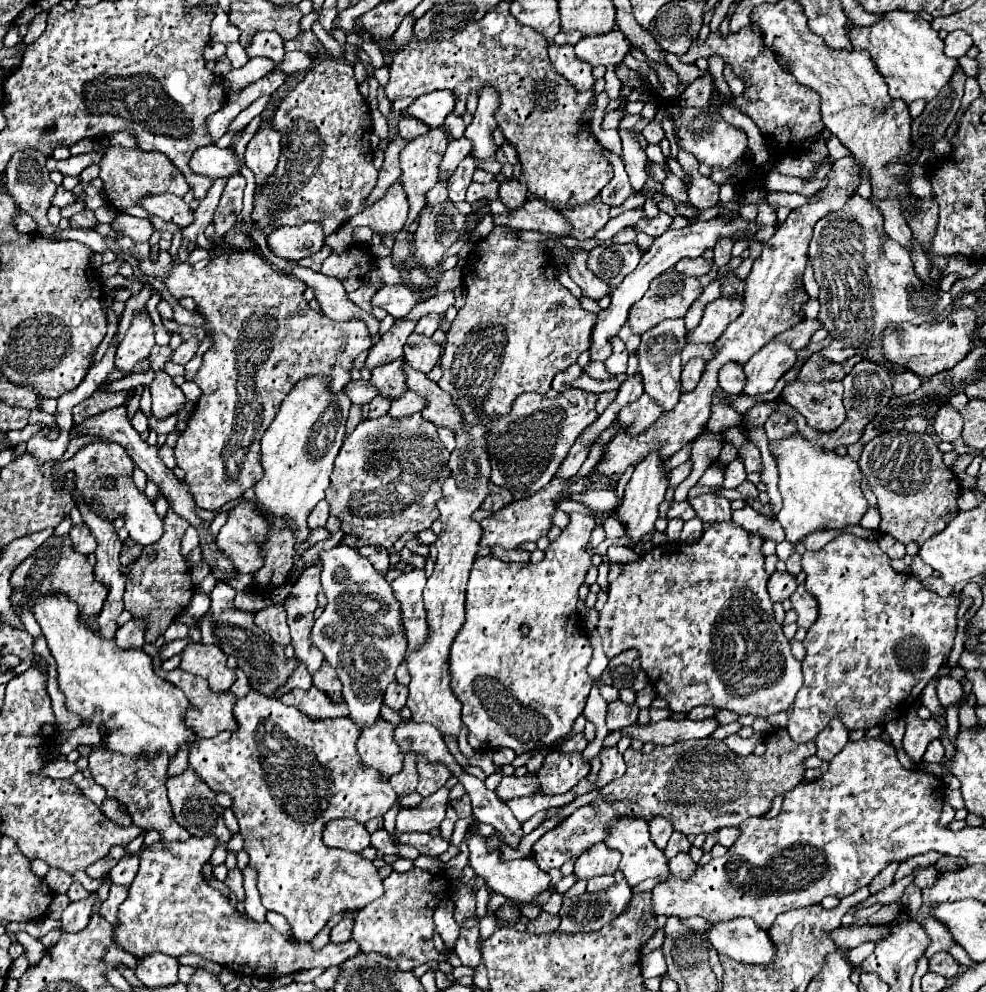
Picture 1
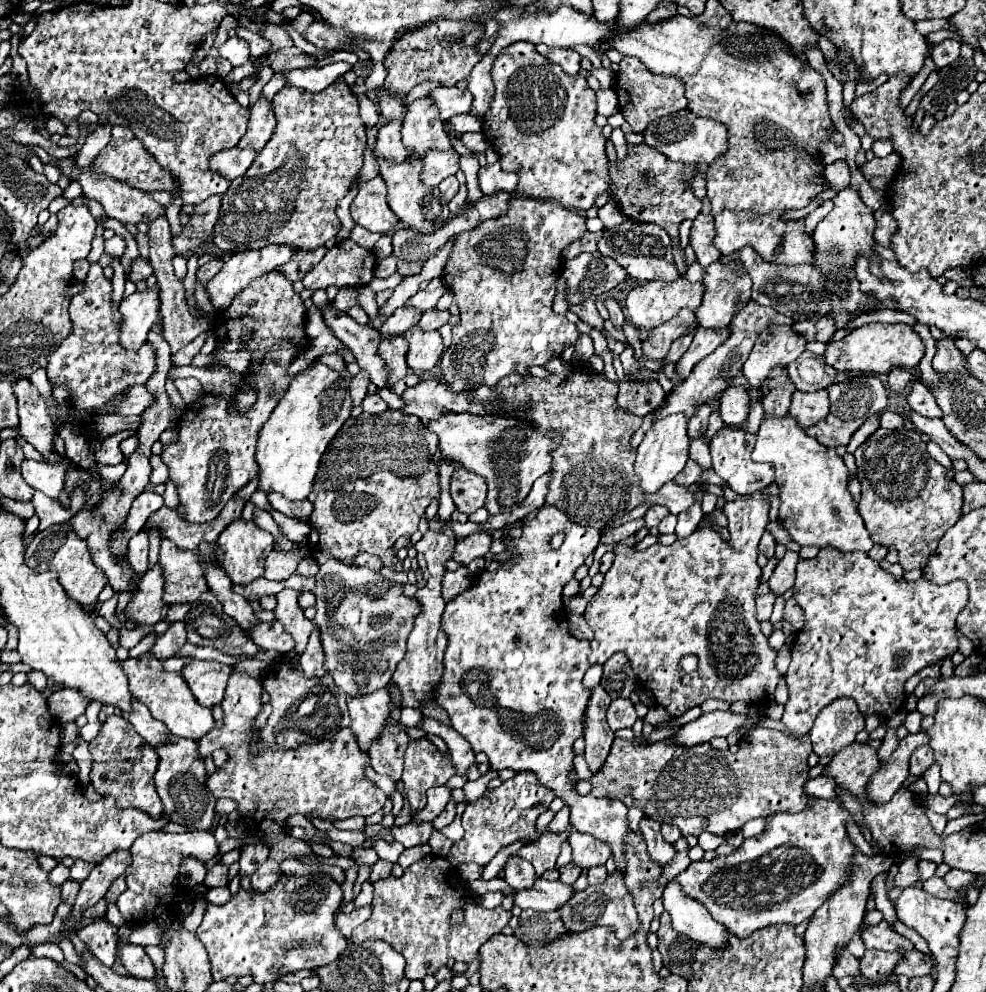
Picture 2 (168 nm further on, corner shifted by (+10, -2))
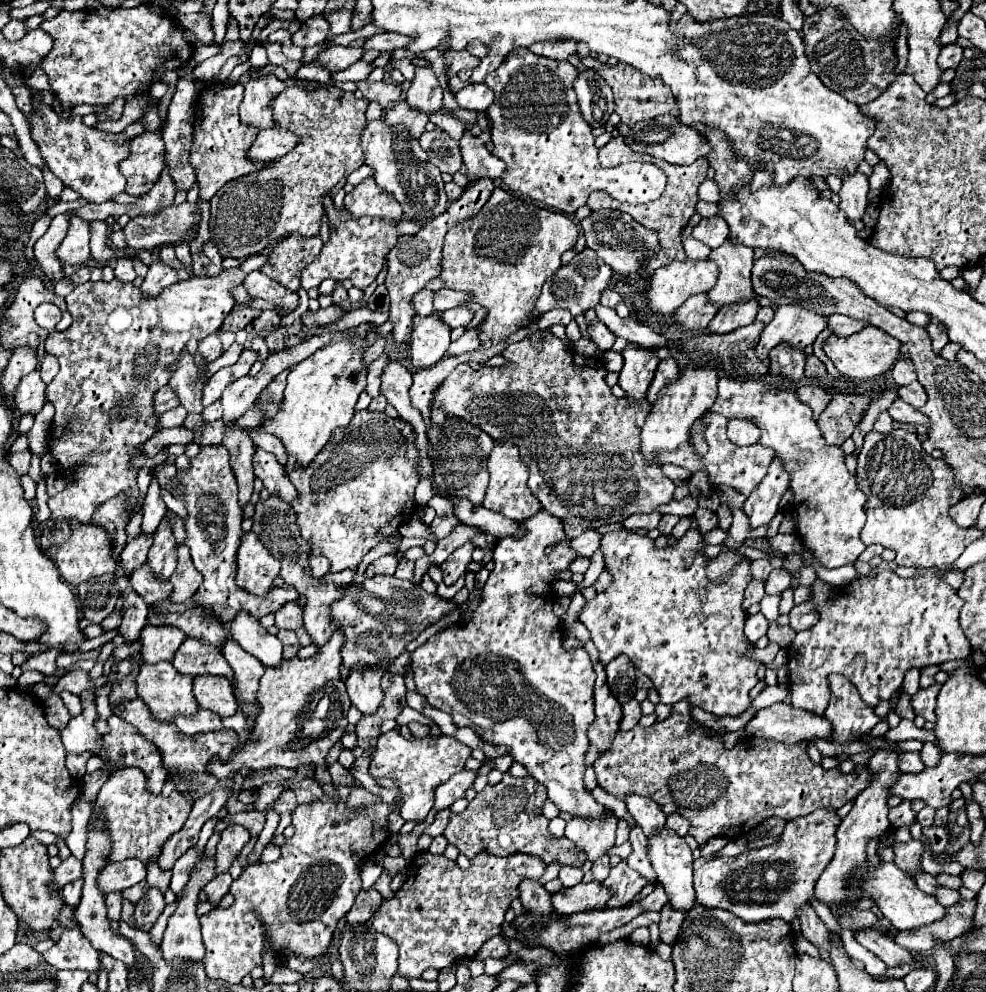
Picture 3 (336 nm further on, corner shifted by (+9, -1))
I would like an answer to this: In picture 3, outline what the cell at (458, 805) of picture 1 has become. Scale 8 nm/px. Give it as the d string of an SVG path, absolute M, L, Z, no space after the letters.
M444 809L444 811L438 811L438 815L436 815L436 819L434 819L434 823L430 825L430 827L426 827L424 829L424 833L426 835L430 835L430 837L438 837L438 835L442 835L442 831L446 829L446 825L448 825L448 809Z

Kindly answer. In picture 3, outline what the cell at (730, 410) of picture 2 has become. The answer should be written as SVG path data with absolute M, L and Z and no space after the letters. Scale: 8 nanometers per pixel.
M732 419L728 423L728 437L734 441L734 445L754 445L760 441L760 429L746 419Z

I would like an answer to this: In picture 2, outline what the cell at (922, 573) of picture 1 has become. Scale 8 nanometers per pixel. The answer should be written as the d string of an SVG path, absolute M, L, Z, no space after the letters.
M877 428L855 450L855 462L861 482L859 514L873 542L895 546L905 570L923 568L941 536L961 518L961 486L945 478L945 468L929 456L917 430Z

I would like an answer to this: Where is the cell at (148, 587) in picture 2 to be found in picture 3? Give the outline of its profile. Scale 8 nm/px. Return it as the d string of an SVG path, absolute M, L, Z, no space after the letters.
M168 515L162 517L156 533L154 533L154 543L148 551L148 565L158 575L160 579L170 579L170 575L176 569L176 553L174 549L178 547L174 535L172 535L172 521Z

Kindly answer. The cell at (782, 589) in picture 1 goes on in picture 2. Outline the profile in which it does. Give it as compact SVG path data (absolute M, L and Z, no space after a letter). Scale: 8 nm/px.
M767 592L763 596L757 596L757 620L769 620L771 616L771 608L773 608L773 602L775 602L775 594L773 592Z

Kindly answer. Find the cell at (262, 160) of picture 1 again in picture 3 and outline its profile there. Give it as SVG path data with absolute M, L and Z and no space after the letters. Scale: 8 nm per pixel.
M250 67L250 81L244 85L244 99L240 103L240 119L256 129L272 127L274 119L270 101L286 87L304 85L310 85L315 90L325 87L322 83L292 78L280 81L274 75L260 75L260 69Z

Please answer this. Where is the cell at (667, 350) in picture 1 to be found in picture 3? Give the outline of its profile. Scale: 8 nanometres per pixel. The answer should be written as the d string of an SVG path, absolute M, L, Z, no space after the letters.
M706 293L700 295L692 295L678 311L676 311L676 323L682 329L704 329L714 315L718 313L718 309L714 309L714 305L710 305L710 301L706 301Z

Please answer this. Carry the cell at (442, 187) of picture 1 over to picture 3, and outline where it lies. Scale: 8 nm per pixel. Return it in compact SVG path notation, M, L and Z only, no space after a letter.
M436 127L434 131L426 131L420 137L420 147L426 149L430 161L442 171L442 173L450 173L454 175L460 165L462 165L462 157L460 157L460 149L458 149L458 141L452 139L446 131L442 131L440 127Z

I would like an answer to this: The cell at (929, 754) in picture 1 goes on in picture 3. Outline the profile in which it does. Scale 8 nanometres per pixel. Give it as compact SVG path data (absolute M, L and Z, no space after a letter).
M900 753L898 769L900 773L920 773L924 769L920 753Z

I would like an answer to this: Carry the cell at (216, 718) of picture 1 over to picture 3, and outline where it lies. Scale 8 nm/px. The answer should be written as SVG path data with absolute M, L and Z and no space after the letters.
M160 661L154 665L142 663L140 673L136 677L136 687L138 695L144 699L144 703L150 707L152 715L158 721L172 721L174 715L194 715L198 711L198 703L192 693L192 677L178 673L168 661Z

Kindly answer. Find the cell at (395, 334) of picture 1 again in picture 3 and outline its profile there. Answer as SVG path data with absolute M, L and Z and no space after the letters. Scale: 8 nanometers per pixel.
M422 289L422 291L414 297L414 303L412 303L412 305L414 305L414 309L416 309L418 315L426 317L426 315L434 313L434 307L432 307L432 295L434 295L432 289Z

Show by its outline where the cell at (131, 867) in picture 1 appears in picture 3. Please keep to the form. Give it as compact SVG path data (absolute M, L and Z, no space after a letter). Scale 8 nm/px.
M108 893L108 895L106 895L106 907L108 907L108 919L112 919L112 921L120 921L122 893Z

